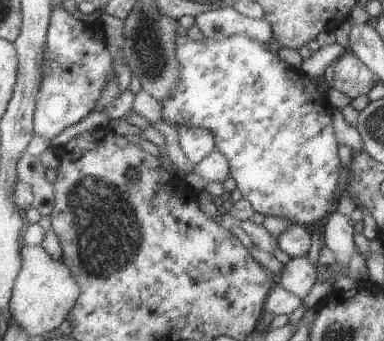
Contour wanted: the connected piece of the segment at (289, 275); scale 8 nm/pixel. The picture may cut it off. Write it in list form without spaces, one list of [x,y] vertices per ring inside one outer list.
[[[307,255],[291,258],[284,265],[280,276],[276,277],[276,285],[281,285],[287,291],[304,298],[318,280],[318,266],[312,264]]]

